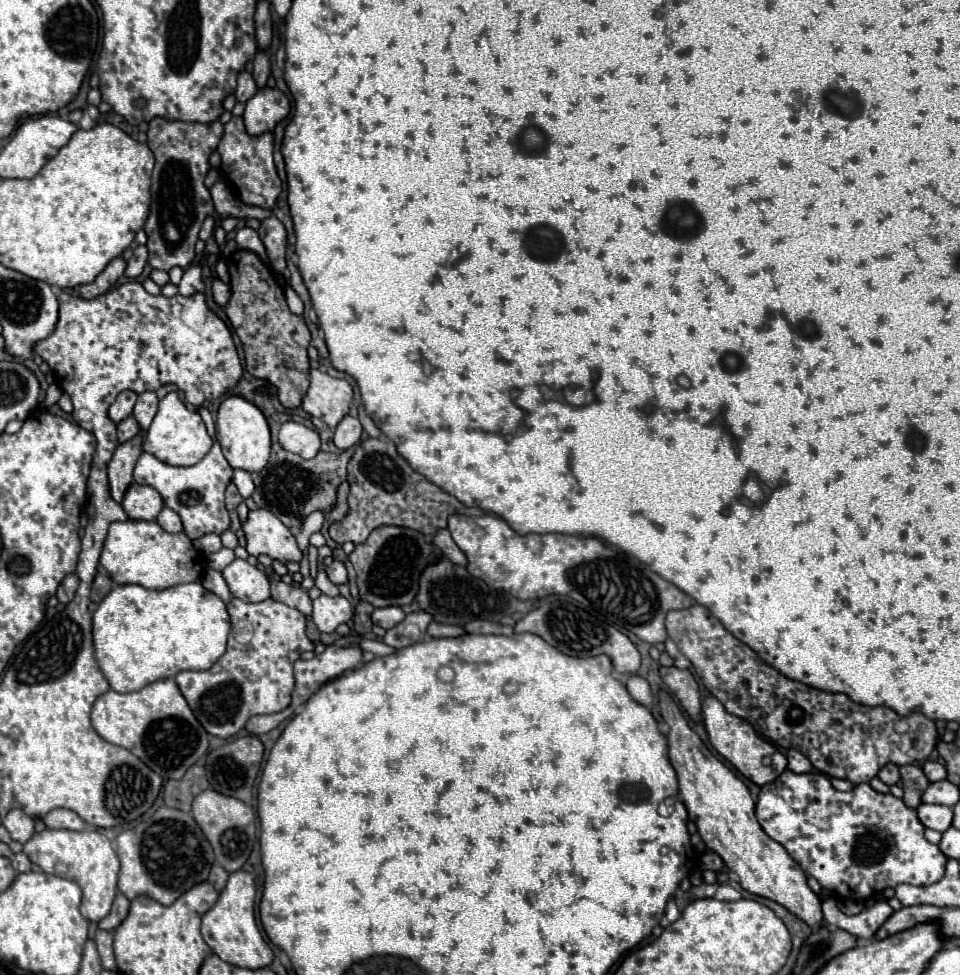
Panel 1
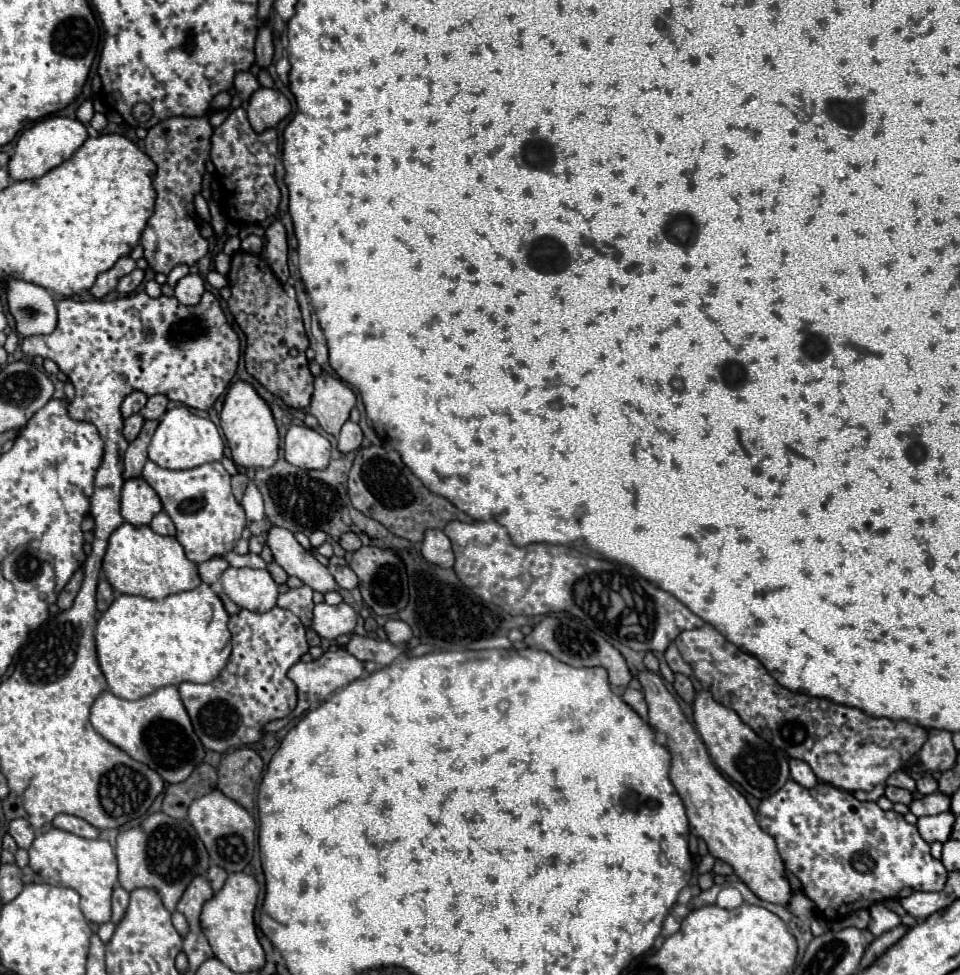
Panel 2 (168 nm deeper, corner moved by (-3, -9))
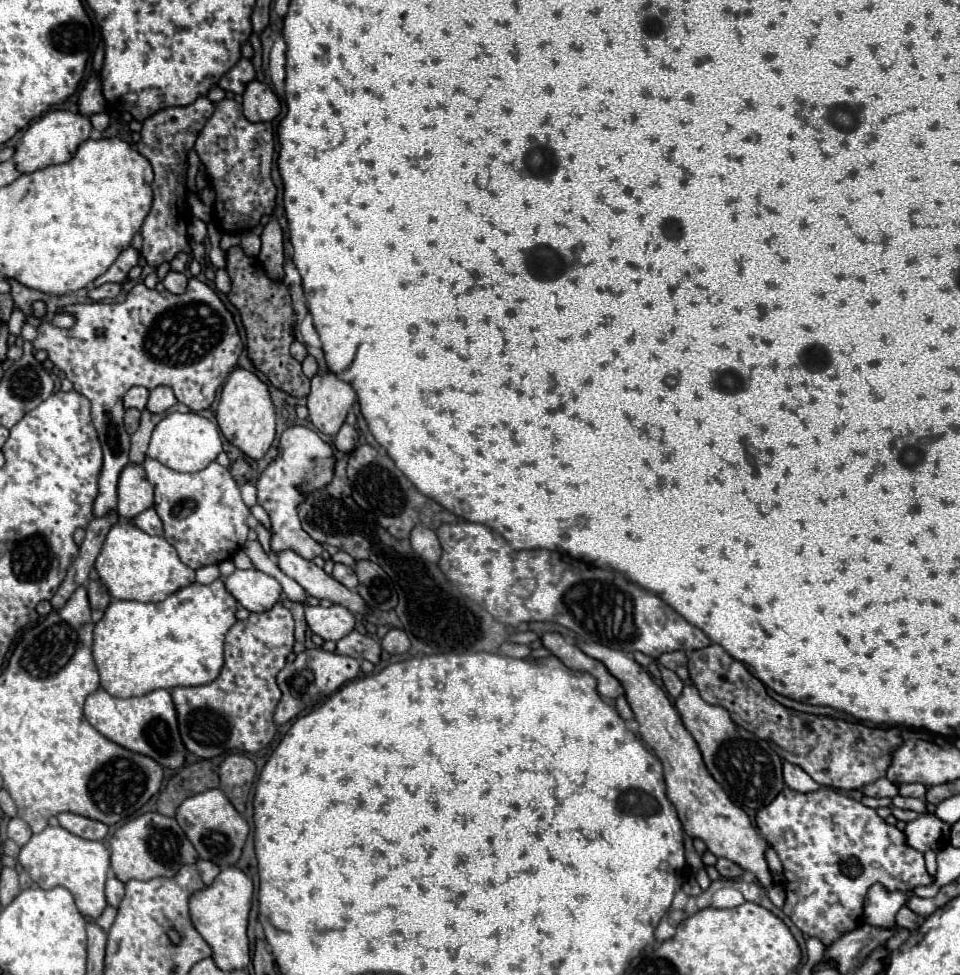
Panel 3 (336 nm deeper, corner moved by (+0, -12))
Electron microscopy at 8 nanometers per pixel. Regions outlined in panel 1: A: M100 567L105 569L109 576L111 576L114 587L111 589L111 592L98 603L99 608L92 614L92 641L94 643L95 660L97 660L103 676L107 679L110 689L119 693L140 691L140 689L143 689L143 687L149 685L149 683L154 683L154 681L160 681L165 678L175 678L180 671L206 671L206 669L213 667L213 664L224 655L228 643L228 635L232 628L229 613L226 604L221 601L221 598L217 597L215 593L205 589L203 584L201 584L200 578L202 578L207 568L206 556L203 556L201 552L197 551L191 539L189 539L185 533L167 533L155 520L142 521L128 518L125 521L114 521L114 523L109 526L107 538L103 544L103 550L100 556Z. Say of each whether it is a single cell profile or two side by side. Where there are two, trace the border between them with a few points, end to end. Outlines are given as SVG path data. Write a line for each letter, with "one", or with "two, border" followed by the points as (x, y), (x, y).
A: two, border (199, 580), (175, 584), (161, 589), (146, 588), (140, 584), (133, 583), (114, 586)

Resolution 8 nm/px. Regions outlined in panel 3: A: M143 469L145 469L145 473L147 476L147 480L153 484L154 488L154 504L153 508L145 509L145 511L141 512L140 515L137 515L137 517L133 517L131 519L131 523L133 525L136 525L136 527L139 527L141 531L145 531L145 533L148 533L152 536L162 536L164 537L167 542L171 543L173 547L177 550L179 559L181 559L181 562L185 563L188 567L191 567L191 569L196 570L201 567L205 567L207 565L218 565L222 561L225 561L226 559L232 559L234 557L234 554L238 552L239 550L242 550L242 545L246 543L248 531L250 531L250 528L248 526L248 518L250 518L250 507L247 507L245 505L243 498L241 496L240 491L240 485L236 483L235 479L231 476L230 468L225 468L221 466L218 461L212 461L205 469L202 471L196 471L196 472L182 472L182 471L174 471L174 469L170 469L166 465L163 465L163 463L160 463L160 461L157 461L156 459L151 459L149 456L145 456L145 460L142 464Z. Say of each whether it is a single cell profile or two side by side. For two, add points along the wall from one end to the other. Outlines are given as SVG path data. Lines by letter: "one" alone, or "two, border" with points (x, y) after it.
A: two, border (154, 507), (162, 523), (162, 535)

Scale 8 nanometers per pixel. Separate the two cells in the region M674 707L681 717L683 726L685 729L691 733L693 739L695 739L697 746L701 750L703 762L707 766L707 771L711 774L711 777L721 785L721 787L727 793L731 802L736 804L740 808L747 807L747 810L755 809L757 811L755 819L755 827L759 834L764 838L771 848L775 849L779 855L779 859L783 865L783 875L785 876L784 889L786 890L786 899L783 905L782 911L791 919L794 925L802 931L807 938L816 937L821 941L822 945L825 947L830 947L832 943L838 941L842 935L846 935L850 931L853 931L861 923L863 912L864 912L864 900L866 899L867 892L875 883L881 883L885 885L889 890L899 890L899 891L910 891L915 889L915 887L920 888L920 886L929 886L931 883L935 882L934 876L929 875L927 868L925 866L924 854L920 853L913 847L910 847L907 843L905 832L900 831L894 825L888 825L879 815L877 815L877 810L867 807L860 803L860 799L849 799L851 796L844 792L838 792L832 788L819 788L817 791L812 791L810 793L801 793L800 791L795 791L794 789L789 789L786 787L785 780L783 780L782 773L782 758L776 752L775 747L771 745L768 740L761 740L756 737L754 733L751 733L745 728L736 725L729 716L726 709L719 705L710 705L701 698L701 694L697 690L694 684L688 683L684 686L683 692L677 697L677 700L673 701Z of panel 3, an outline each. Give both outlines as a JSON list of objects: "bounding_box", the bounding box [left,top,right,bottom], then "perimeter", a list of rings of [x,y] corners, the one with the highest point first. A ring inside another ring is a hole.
[{"bounding_box":[673,683,786,812],"perimeter":[[[692,683],[684,686],[673,704],[683,726],[699,746],[707,771],[725,790],[731,802],[740,808],[747,807],[748,811],[755,809],[759,812],[783,791],[786,786],[782,773],[783,760],[768,740],[761,740],[736,725],[723,707],[706,703]]]},{"bounding_box":[755,786,935,947],"perimeter":[[[785,786],[783,791],[779,792],[779,795],[773,799],[773,802],[762,807],[762,809],[757,812],[755,819],[757,831],[759,831],[759,834],[764,838],[767,844],[775,849],[783,865],[783,875],[785,876],[784,889],[786,890],[786,899],[782,908],[783,913],[791,919],[794,925],[802,931],[807,938],[816,937],[825,947],[830,947],[830,945],[838,941],[842,935],[846,935],[860,925],[864,912],[864,900],[873,884],[881,883],[889,890],[910,891],[915,889],[915,887],[929,886],[931,883],[935,882],[934,876],[929,875],[927,872],[924,854],[908,845],[904,831],[900,831],[897,827],[894,827],[894,825],[888,825],[885,820],[877,815],[876,809],[863,805],[863,803],[860,803],[859,798],[856,798],[855,801],[855,799],[849,799],[849,797],[855,796],[838,792],[838,790],[832,788],[819,788],[817,791],[810,793],[801,793],[800,791],[795,791]]]}]

